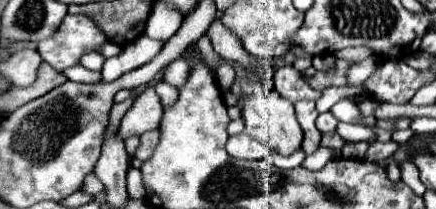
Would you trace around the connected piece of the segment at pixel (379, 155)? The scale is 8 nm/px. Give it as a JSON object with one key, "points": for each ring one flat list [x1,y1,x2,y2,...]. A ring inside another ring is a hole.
{"points":[[372,142,368,152,366,152,366,160,380,164,380,162,392,158,400,148,402,148,402,144,396,144,396,142,386,142,386,144,384,142]]}

